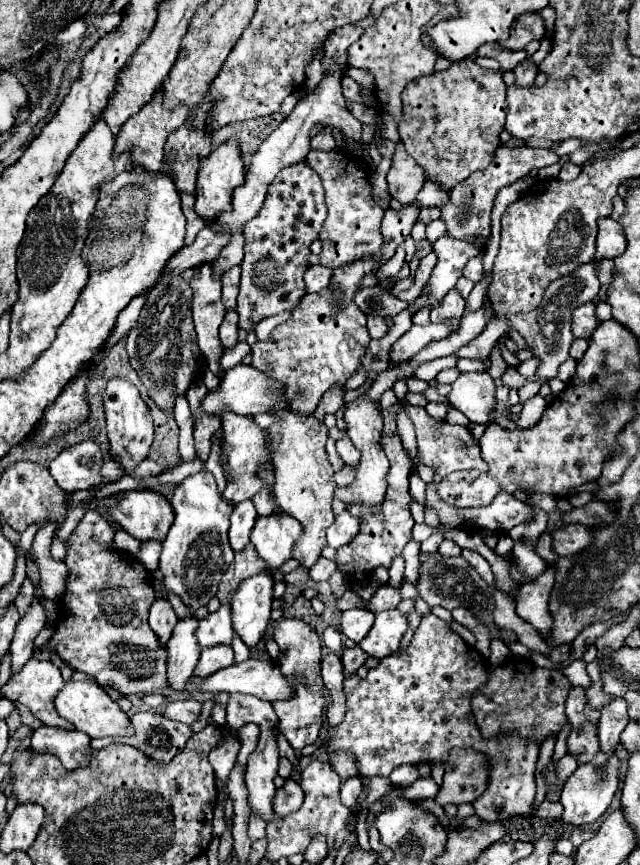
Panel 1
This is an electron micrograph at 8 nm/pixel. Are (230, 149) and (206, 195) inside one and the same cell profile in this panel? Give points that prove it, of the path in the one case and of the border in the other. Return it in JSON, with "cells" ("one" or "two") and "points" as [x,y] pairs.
{"cells":"one","points":[[221,172]]}

